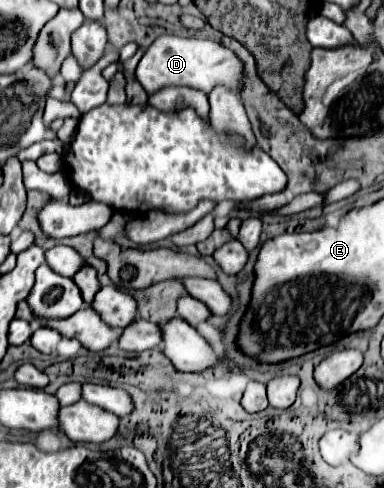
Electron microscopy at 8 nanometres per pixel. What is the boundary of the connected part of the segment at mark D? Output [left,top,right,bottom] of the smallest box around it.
[136,34,244,94]

